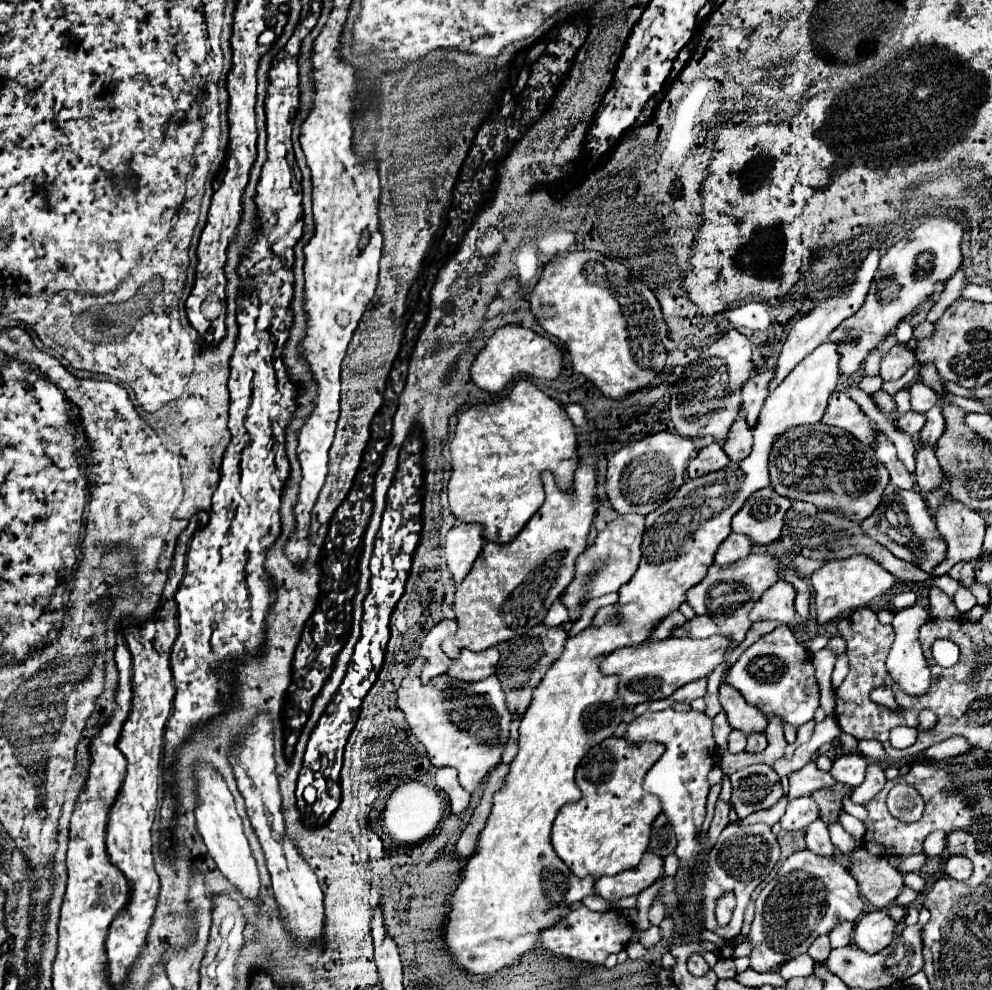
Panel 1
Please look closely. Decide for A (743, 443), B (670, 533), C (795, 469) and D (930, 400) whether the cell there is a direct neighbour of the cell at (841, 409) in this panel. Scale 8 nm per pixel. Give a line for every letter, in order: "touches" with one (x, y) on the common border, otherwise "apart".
A: apart
B: touches (827, 405)
C: touches (835, 426)
D: apart

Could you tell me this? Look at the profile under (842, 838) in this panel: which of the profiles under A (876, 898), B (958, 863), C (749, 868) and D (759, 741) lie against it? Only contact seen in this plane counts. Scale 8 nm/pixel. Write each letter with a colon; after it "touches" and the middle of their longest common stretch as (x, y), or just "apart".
A: touches (856, 851)
B: apart
C: apart
D: apart

